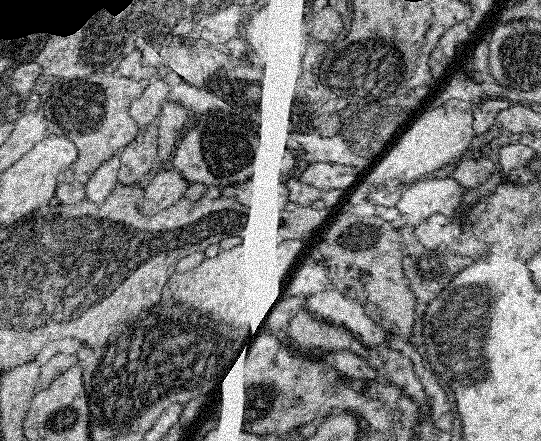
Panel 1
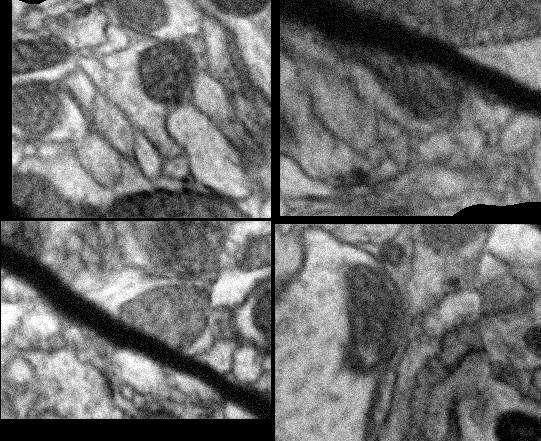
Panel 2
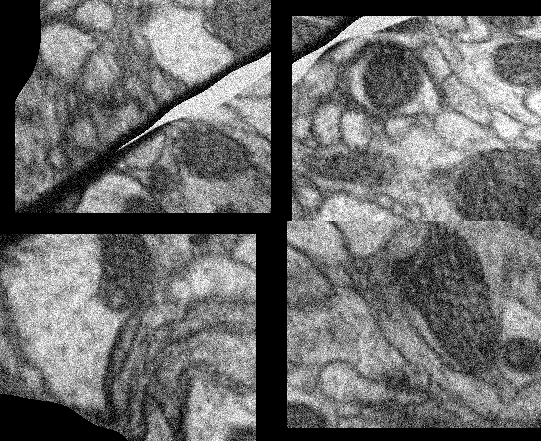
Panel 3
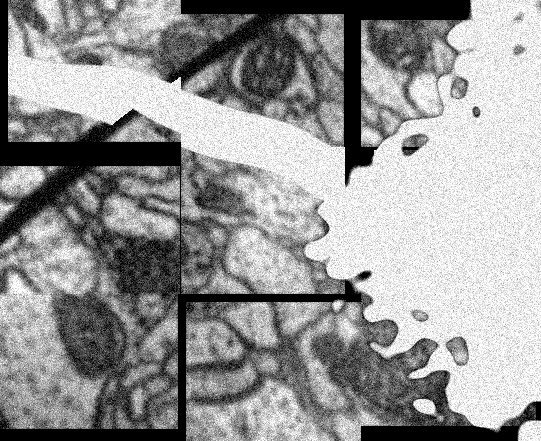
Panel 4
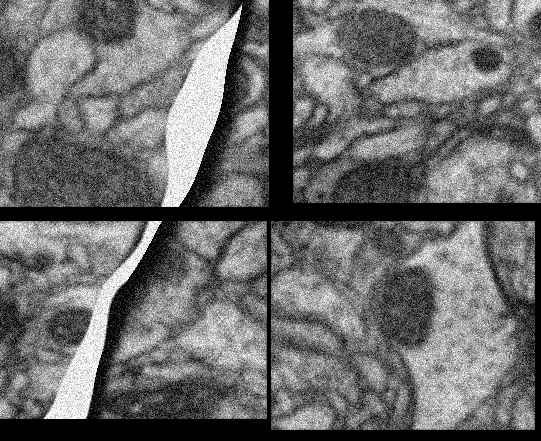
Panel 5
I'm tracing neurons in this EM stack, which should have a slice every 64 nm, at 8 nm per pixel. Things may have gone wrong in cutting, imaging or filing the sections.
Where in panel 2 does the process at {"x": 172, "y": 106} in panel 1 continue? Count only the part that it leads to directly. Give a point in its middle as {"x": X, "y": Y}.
{"x": 84, "y": 91}

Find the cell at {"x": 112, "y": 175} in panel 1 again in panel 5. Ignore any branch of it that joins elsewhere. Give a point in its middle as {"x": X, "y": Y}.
{"x": 95, "y": 113}

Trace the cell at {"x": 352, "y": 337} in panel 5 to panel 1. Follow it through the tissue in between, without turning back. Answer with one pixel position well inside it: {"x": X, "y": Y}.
{"x": 334, "y": 308}

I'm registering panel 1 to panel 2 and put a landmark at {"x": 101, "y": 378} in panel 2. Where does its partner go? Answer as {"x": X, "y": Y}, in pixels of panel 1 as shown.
{"x": 469, "y": 211}

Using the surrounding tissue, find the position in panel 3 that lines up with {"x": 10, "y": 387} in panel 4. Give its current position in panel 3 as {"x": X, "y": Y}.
{"x": 39, "y": 300}

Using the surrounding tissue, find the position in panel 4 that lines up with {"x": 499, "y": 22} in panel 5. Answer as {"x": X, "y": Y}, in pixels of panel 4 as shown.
{"x": 77, "y": 25}

